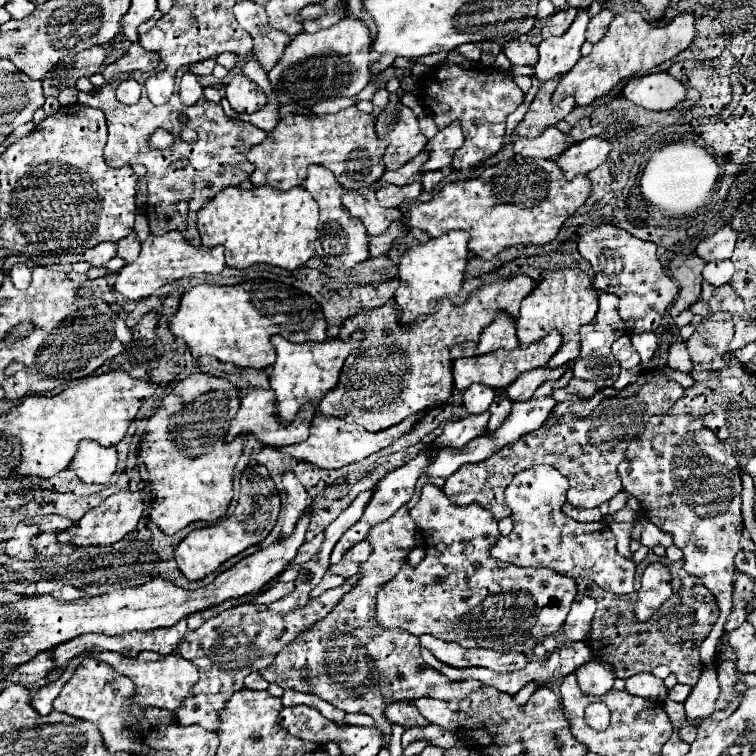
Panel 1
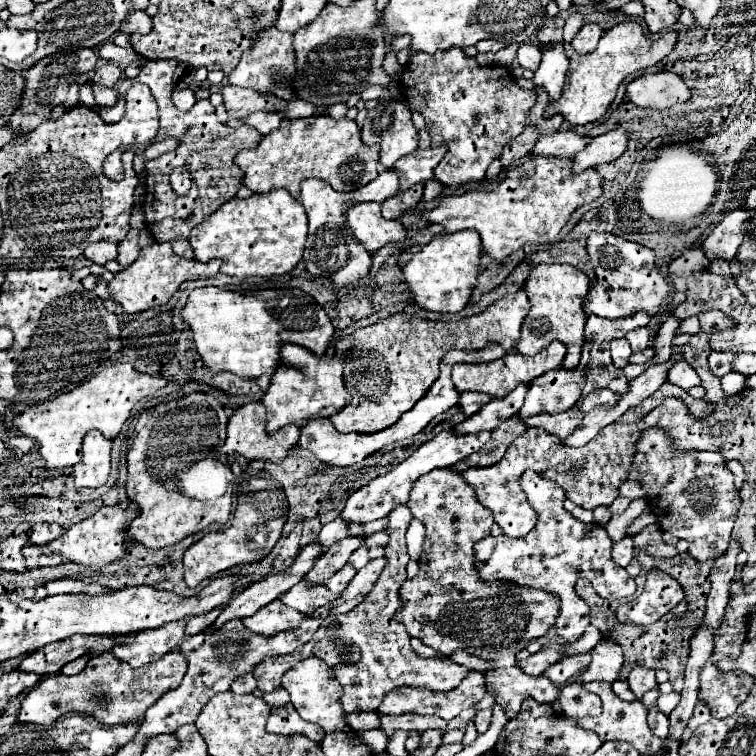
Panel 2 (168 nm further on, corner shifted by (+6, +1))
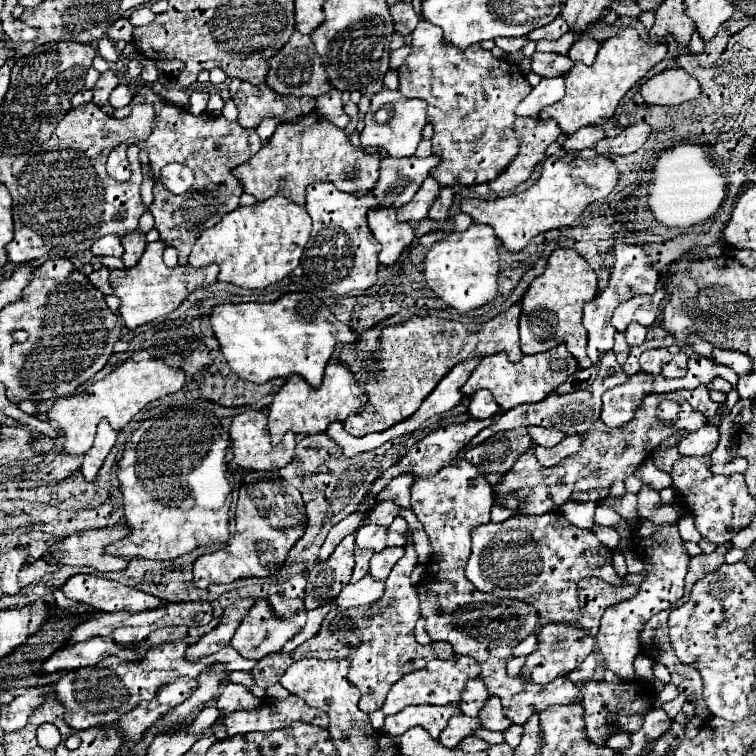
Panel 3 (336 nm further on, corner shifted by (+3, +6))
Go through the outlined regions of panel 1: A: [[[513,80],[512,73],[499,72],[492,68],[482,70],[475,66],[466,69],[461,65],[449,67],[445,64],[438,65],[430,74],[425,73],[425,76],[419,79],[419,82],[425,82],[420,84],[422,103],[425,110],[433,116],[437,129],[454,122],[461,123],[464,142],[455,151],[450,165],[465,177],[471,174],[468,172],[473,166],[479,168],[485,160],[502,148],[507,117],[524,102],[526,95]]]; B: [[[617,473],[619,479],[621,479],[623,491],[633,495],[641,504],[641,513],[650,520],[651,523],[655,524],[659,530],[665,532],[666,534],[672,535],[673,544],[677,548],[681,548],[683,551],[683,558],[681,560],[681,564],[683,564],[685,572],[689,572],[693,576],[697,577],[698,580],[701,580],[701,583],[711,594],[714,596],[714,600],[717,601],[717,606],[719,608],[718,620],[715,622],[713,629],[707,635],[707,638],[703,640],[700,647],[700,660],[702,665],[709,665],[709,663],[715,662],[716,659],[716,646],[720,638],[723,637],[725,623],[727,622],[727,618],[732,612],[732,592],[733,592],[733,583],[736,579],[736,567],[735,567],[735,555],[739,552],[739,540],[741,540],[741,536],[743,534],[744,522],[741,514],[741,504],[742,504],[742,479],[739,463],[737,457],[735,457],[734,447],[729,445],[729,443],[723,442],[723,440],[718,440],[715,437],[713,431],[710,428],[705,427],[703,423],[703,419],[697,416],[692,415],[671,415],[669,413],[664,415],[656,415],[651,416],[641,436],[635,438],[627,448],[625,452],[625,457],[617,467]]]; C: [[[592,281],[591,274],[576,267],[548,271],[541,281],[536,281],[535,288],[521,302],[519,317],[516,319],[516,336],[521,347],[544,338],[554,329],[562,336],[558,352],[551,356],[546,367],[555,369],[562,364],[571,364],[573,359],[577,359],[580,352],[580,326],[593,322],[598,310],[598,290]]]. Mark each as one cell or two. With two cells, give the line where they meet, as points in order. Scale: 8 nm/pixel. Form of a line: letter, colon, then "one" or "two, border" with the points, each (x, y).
A: one
B: one
C: one

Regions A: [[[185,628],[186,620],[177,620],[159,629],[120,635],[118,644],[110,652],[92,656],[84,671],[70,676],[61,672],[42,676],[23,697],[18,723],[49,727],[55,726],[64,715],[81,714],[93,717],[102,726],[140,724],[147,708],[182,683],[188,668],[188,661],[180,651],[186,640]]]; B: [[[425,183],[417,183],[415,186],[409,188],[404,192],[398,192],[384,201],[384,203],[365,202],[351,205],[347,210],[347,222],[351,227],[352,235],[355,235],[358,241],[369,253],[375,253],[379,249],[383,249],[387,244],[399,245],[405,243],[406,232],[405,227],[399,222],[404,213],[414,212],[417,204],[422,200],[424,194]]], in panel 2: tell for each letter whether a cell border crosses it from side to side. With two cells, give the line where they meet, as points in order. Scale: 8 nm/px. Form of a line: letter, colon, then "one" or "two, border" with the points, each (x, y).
A: two, border (179, 648), (170, 650), (159, 658), (137, 667), (132, 667), (109, 652)
B: two, border (380, 204), (381, 213), (387, 219), (398, 220)

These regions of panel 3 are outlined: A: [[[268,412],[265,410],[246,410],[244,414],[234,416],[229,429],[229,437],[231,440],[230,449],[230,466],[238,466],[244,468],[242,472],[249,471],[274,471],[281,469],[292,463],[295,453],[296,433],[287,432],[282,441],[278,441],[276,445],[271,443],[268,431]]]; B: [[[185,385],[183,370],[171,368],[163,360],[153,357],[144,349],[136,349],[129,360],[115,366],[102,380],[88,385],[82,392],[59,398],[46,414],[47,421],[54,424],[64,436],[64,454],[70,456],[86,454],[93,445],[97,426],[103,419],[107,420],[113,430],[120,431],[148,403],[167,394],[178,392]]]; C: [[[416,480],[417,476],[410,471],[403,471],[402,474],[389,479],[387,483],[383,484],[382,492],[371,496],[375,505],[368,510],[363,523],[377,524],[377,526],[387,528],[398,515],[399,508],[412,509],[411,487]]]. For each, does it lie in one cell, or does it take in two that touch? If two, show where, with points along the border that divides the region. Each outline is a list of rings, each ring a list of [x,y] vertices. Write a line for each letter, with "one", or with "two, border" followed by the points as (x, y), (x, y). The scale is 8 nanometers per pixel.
A: one
B: one
C: two, border (375, 505), (382, 501), (391, 501), (399, 507)

